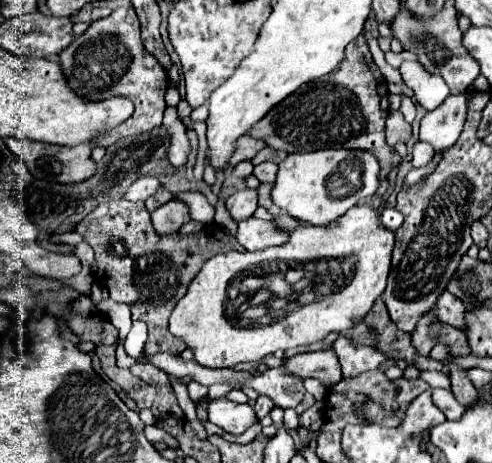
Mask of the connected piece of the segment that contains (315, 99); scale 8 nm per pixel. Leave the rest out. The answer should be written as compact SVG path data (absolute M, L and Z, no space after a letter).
M364 36L348 44L344 62L328 76L328 82L308 82L290 94L284 102L272 108L252 130L252 138L264 140L270 148L286 152L312 152L320 148L348 148L366 150L380 162L380 180L392 168L400 166L402 158L384 138L384 122L388 118L388 88L378 66L372 62Z

